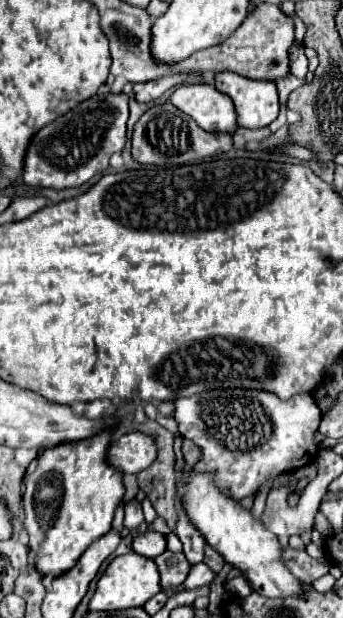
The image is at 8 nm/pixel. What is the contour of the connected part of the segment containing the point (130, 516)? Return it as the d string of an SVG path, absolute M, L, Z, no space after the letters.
M137 499L129 501L125 505L125 519L123 519L123 525L129 529L129 531L135 531L139 525L143 523L143 511L141 511L141 503Z

